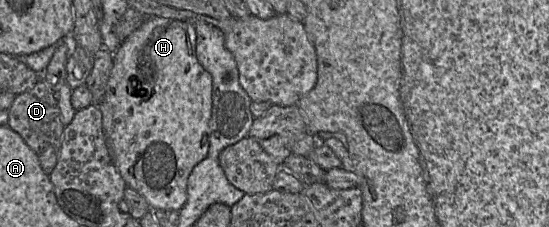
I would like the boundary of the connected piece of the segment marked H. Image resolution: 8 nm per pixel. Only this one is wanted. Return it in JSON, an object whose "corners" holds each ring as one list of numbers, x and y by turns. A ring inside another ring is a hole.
{"corners":[[151,17,125,39,113,54,113,67,103,101,98,105,102,112,103,129,112,160,119,173,131,187,145,197,151,209,180,211,187,202,187,180,193,168,208,155,210,120,212,117,212,76,200,64,196,55,196,29,187,19]]}

